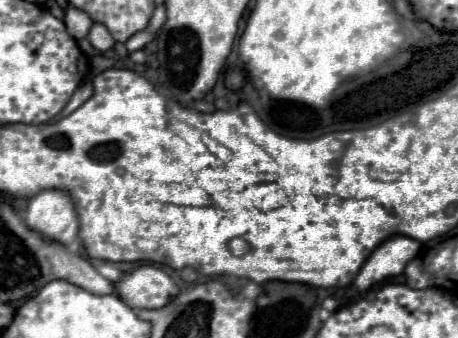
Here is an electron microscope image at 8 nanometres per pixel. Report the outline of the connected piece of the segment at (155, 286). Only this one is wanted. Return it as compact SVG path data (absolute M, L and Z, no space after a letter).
M138 266L134 272L116 282L116 294L136 308L162 308L174 296L178 296L178 286L160 268Z

